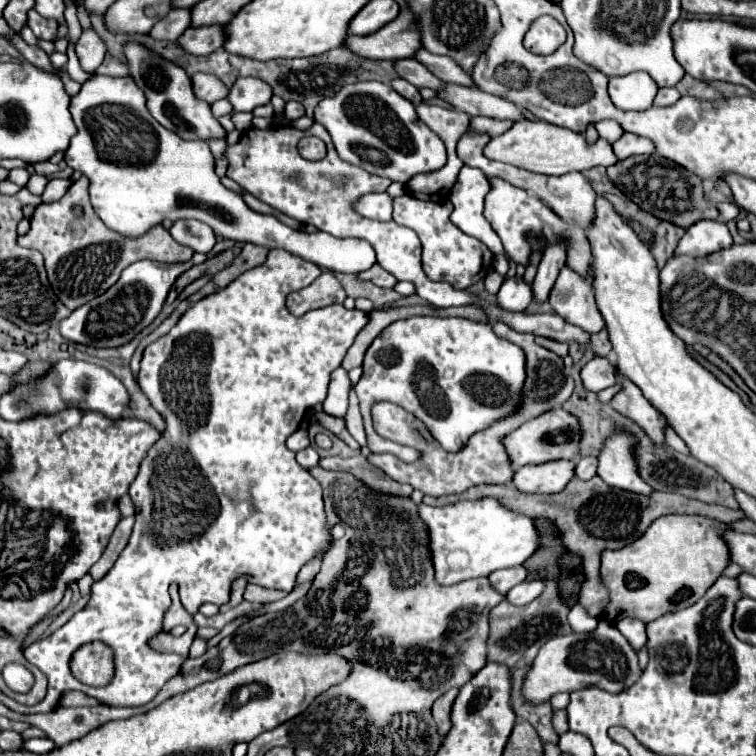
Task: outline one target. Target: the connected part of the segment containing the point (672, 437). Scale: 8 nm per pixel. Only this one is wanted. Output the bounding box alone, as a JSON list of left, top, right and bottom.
[665,427,690,455]

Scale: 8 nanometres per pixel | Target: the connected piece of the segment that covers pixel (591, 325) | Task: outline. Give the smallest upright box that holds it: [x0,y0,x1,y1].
[548,267,606,335]

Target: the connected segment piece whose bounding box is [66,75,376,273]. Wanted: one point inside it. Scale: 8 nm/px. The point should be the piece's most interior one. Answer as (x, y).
(140, 172)

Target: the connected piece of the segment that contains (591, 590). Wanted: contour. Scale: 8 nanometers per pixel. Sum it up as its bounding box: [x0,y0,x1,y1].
[424,475,744,617]

